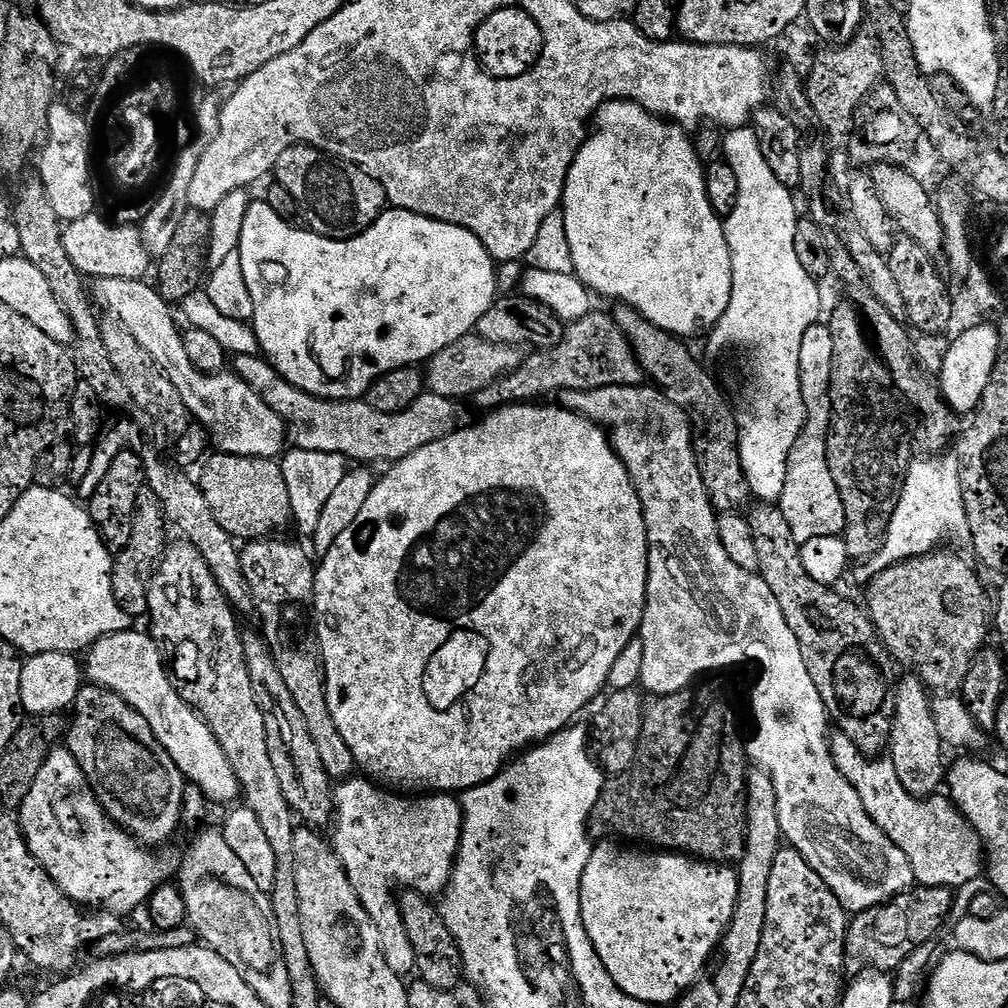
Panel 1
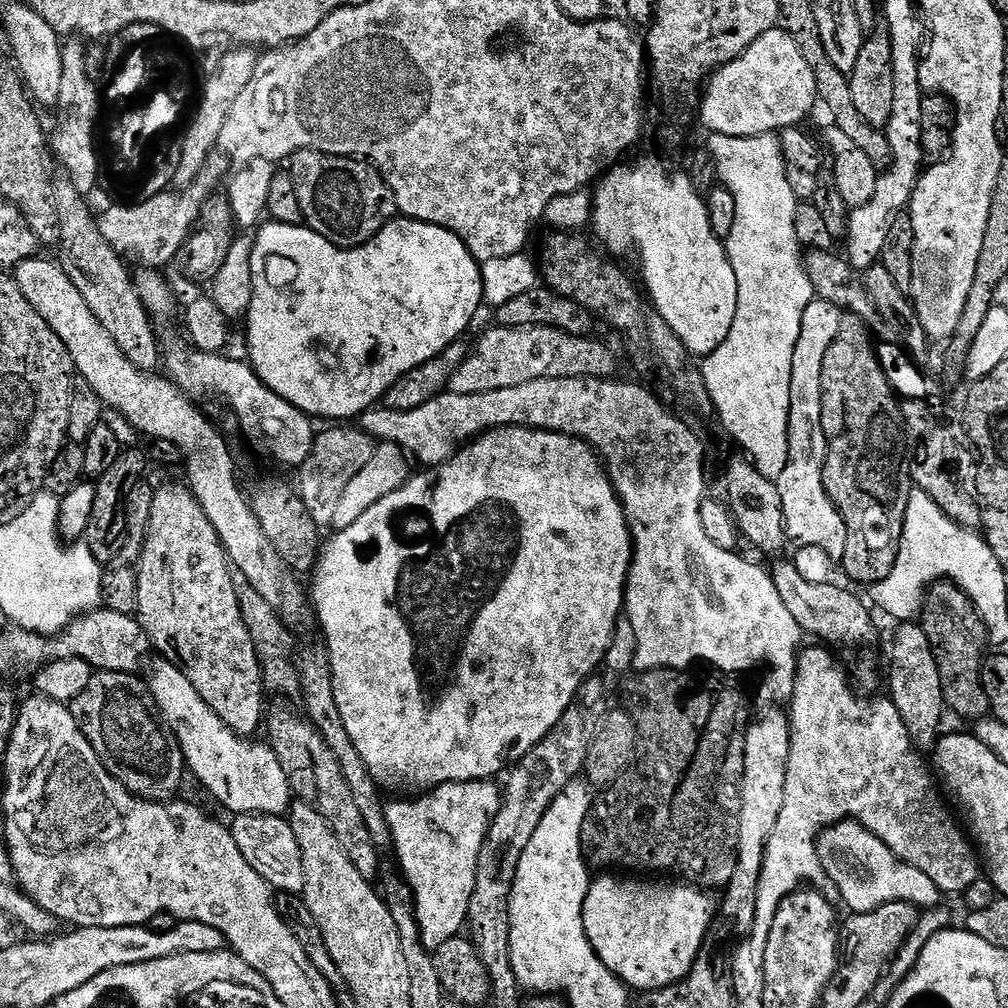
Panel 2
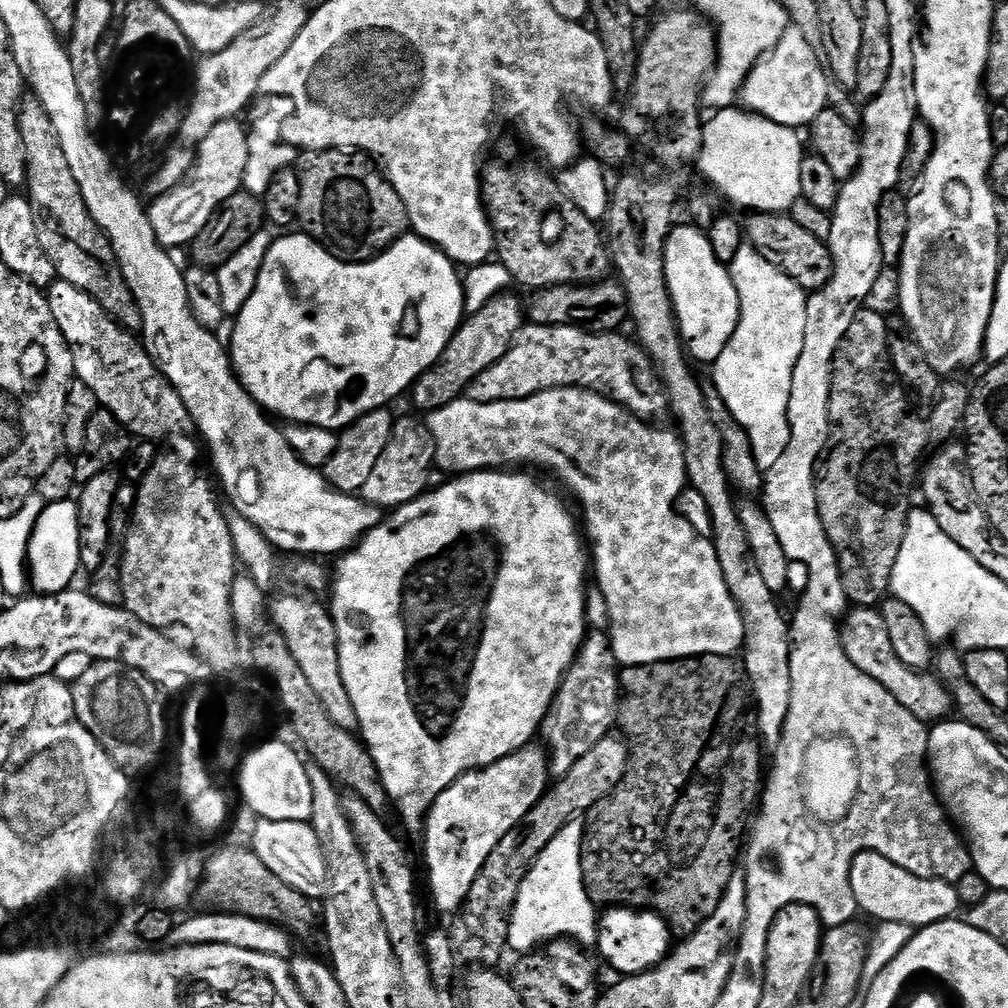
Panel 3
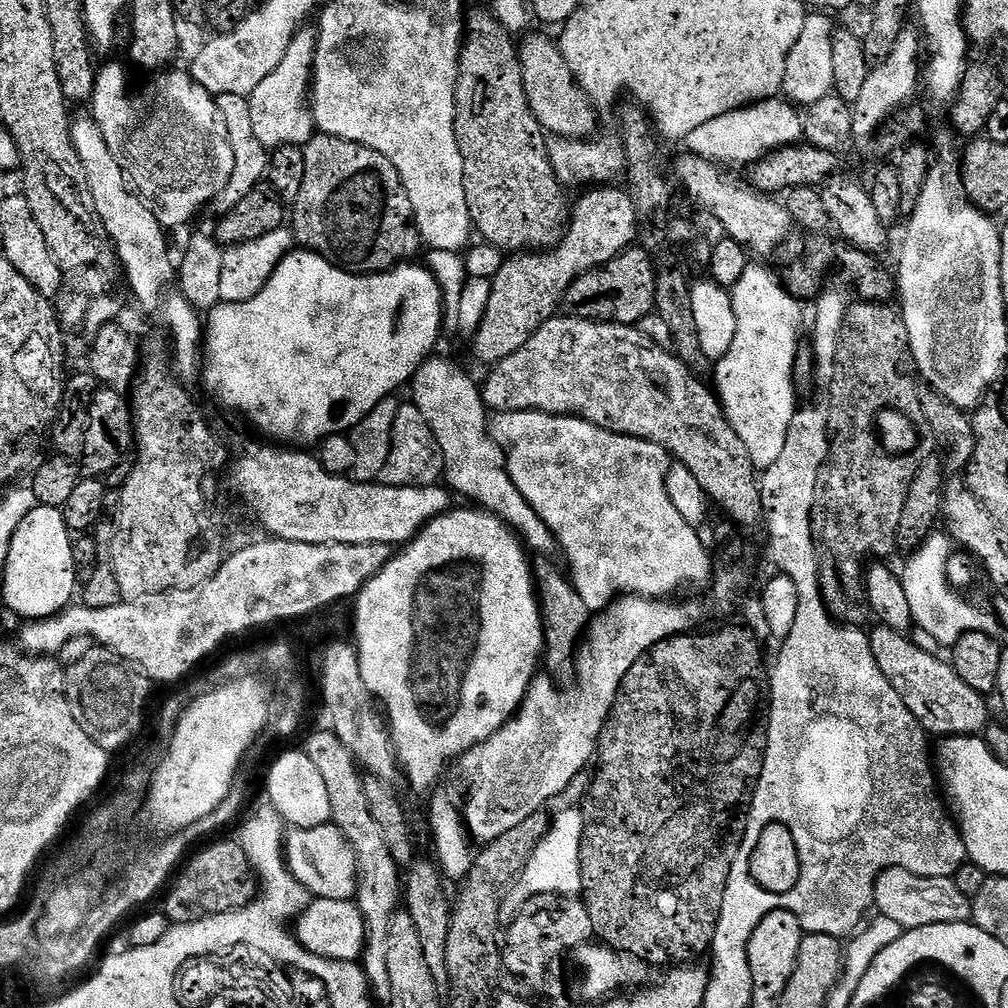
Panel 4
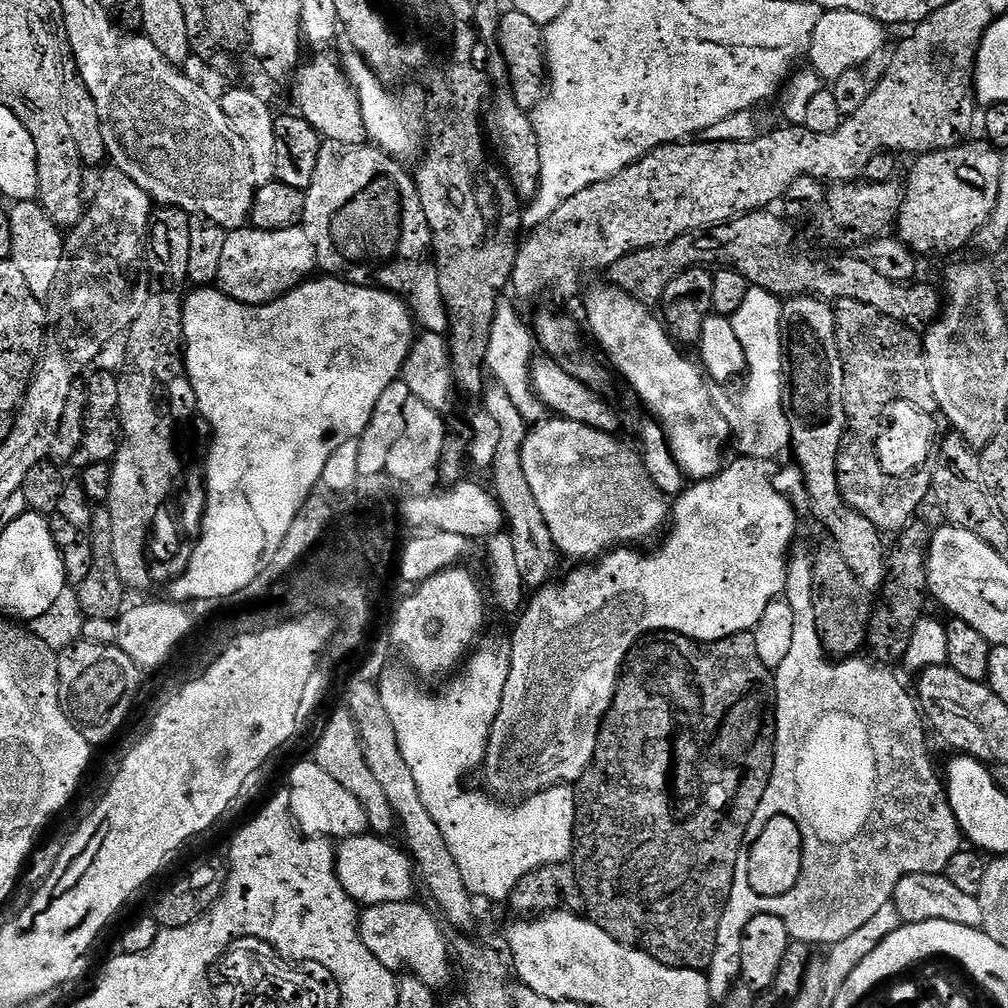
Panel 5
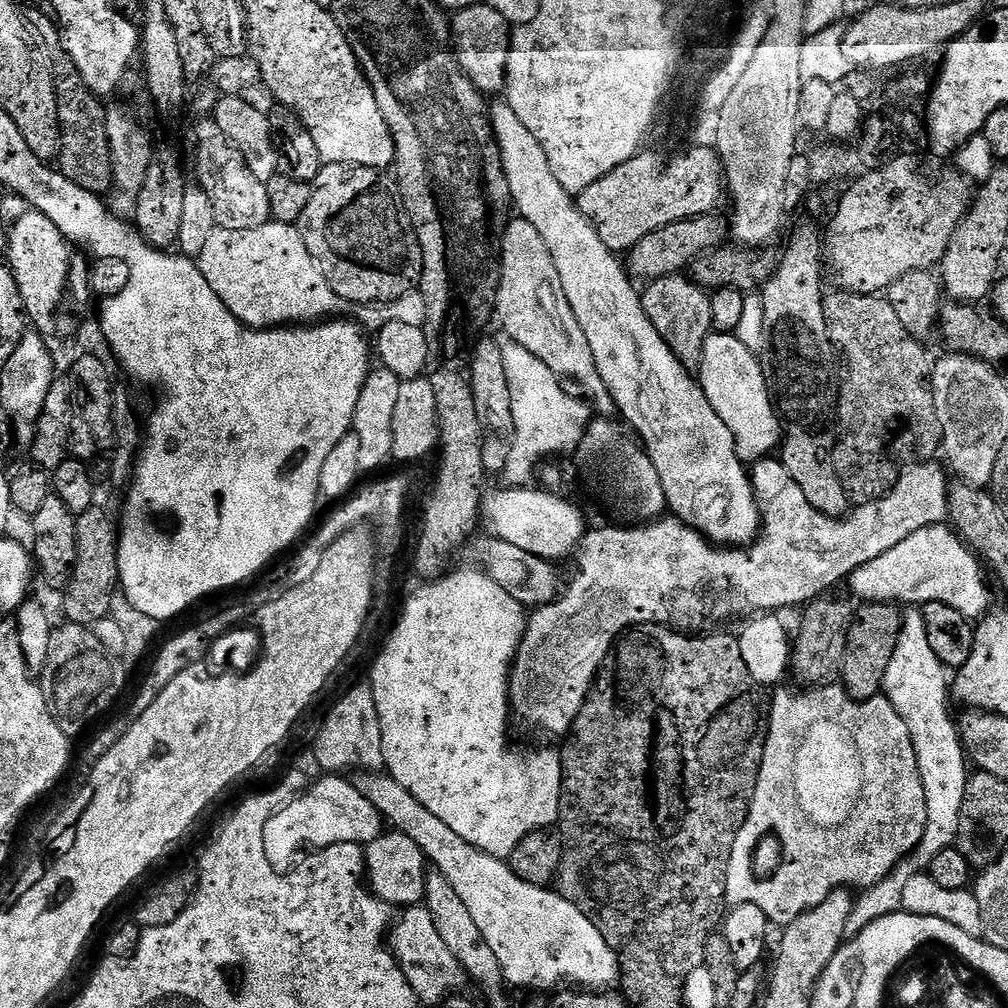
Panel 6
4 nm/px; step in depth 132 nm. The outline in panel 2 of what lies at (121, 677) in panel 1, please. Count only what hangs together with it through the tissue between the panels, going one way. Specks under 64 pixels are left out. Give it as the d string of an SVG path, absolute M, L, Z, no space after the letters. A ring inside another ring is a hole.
M156 658L146 683L161 721L184 753L187 771L204 783L205 790L222 807L229 808L232 814L284 816L289 811L294 800L294 784L287 780L281 763L267 743L252 744L256 742L230 730L230 726L206 706L190 678L168 660Z

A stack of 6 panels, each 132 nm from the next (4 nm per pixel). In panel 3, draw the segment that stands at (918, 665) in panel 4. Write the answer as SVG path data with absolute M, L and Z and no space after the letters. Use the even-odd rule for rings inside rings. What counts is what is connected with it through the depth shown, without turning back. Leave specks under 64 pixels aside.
M853 607L843 617L840 641L846 650L846 658L850 658L850 662L862 670L862 674L870 674L878 686L886 686L886 690L890 690L890 694L894 694L894 698L898 698L898 702L902 702L902 706L906 706L914 718L921 722L939 722L953 715L952 696L939 679L935 675L906 666L902 658L894 654L890 634L886 634L884 617L875 607Z

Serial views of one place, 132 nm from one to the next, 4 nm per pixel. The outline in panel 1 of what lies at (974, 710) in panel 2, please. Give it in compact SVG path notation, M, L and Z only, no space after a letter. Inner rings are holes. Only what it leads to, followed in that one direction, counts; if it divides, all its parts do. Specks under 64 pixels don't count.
M944 551L915 556L882 570L866 586L866 612L897 665L905 664L933 693L956 694L963 689L970 666L985 647L988 632L990 636L990 596L988 600L979 574L962 557Z

